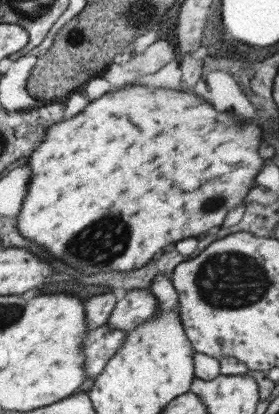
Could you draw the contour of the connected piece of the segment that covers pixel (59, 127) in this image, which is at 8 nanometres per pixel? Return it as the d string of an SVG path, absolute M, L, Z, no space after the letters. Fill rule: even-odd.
M130 86L114 92L106 92L104 96L92 100L84 114L76 114L70 120L52 124L46 130L46 136L42 144L26 158L26 164L30 168L30 182L26 196L22 199L20 210L16 216L18 234L37 244L52 260L58 260L70 268L74 268L80 274L98 274L98 272L124 272L144 266L150 259L162 252L166 244L178 242L182 238L200 237L207 230L218 226L222 218L230 208L242 205L242 198L246 196L248 188L254 184L254 176L262 166L262 158L258 156L258 144L260 144L260 130L254 124L242 124L234 122L232 114L218 114L212 106L204 104L196 96L184 94L184 92L172 92L172 90L160 90L160 88L146 88L146 86Z

